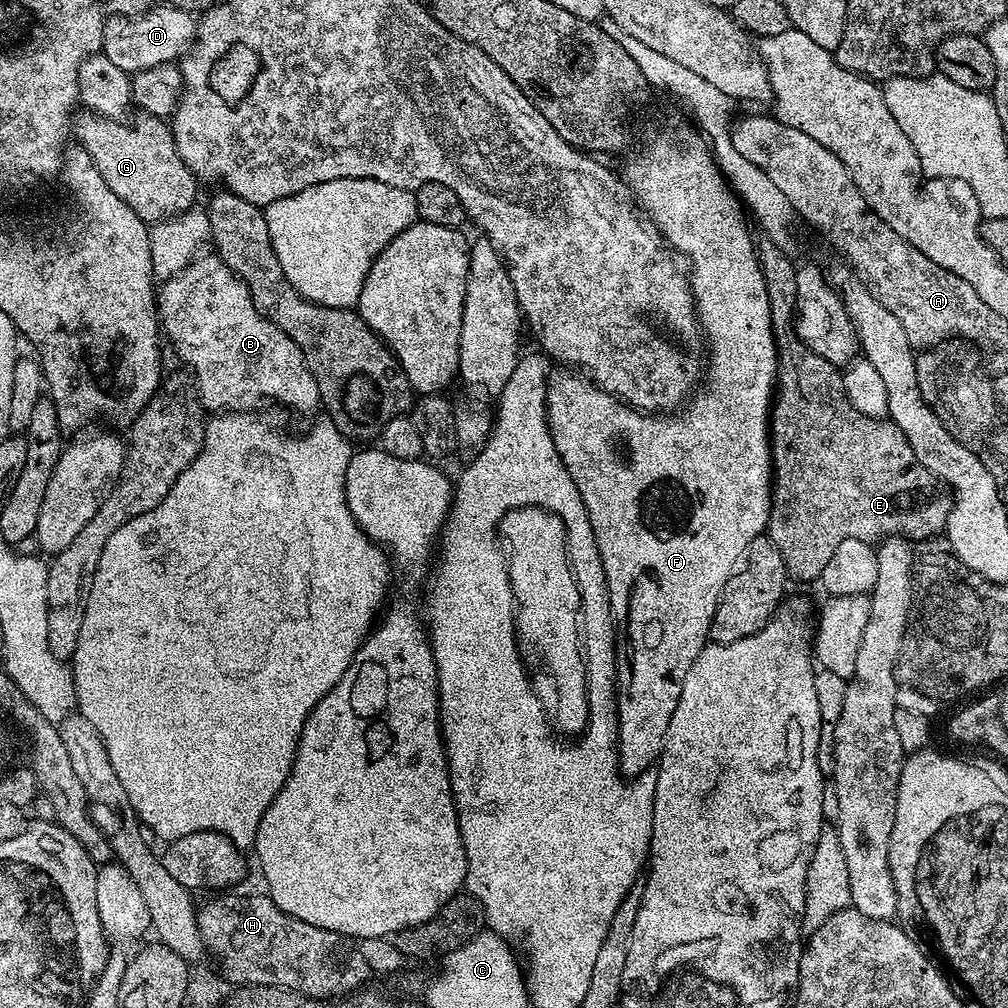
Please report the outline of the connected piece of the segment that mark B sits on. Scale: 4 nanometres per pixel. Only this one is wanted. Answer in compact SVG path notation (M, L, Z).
M197 255L196 259L178 274L174 274L170 279L163 281L158 288L156 307L158 309L158 323L163 335L166 337L167 343L169 340L169 342L176 347L176 356L185 364L181 365L194 377L194 383L200 397L200 402L209 413L219 414L225 410L230 412L255 413L257 410L264 410L260 408L270 407L271 404L281 404L282 407L293 408L296 412L312 412L315 408L319 409L321 407L320 395L318 394L318 382L314 382L314 374L310 374L310 370L304 361L302 350L298 350L296 343L294 343L277 324L270 322L257 310L254 304L254 298L250 298L250 290L246 288L239 277L233 274L230 270L230 266L220 260L218 255Z

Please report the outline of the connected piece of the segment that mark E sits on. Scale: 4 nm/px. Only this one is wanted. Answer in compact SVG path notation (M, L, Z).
M764 238L759 241L758 255L760 265L766 278L766 290L770 298L770 310L772 311L772 333L776 339L776 386L774 389L774 403L770 413L770 443L772 445L772 509L768 515L768 526L766 535L772 541L772 545L782 554L782 562L786 566L789 577L796 580L819 581L822 570L826 570L826 562L830 562L830 557L834 555L834 549L846 538L858 538L869 542L880 542L885 538L903 538L909 542L916 540L928 540L931 536L936 536L945 531L948 527L948 515L952 509L952 496L942 487L941 481L936 479L918 458L914 458L914 450L910 450L910 442L906 442L906 434L898 430L898 426L890 419L875 420L866 418L866 414L854 410L850 406L850 398L846 398L844 389L844 377L841 369L837 365L826 362L822 354L814 354L806 346L806 342L797 334L795 326L796 318L796 299L798 298L798 278L796 277L797 265L792 264L792 260L784 252L781 245L772 243L771 240Z

